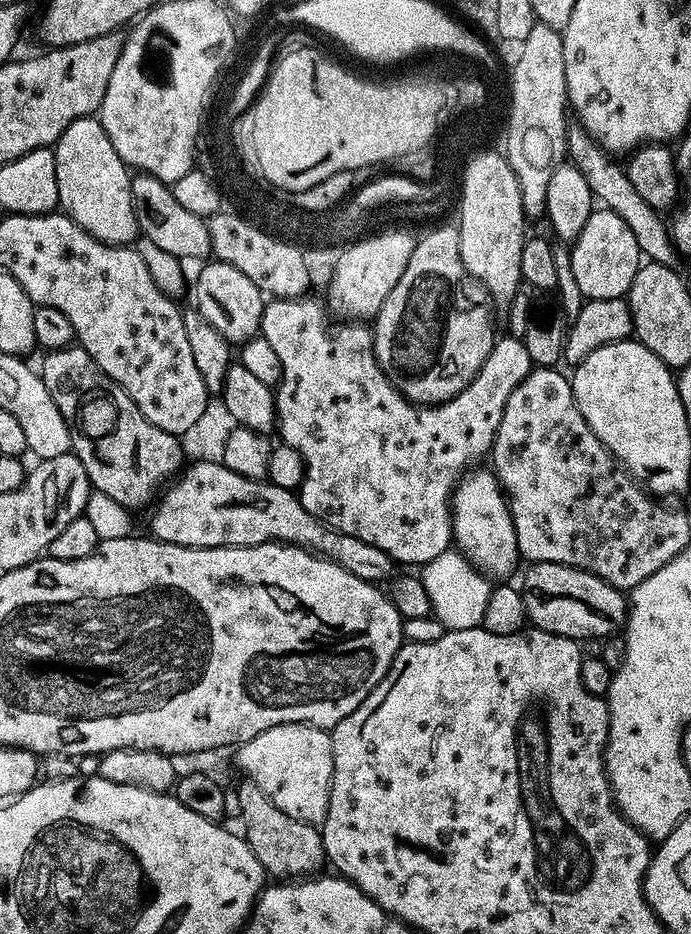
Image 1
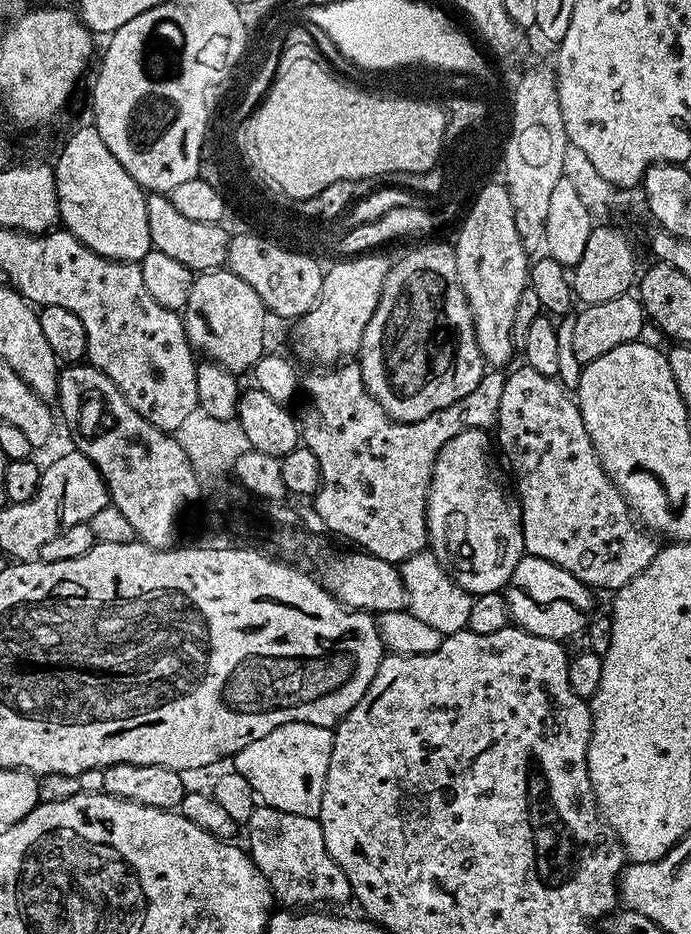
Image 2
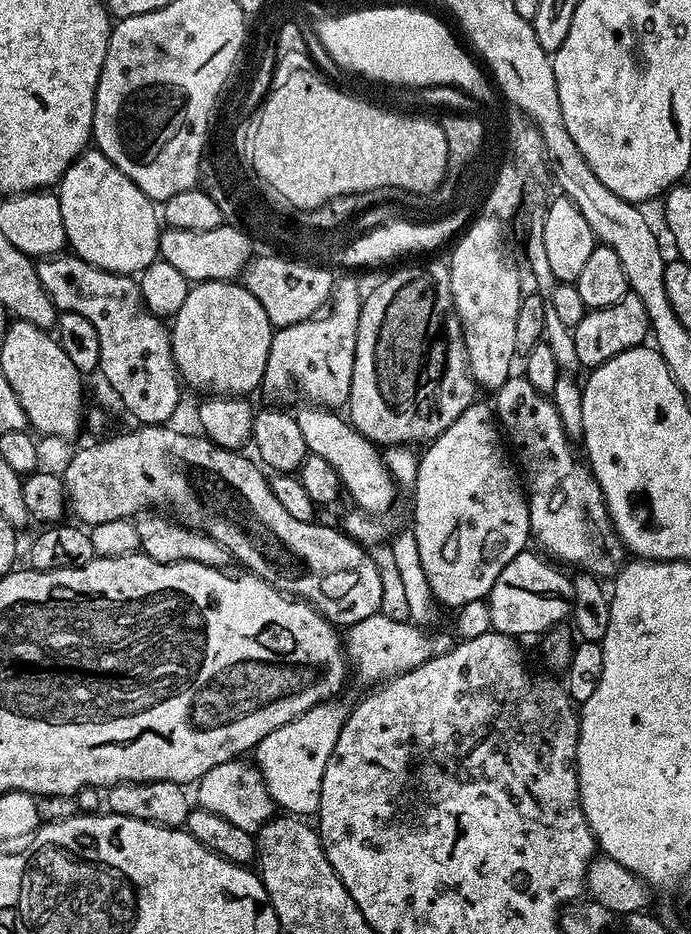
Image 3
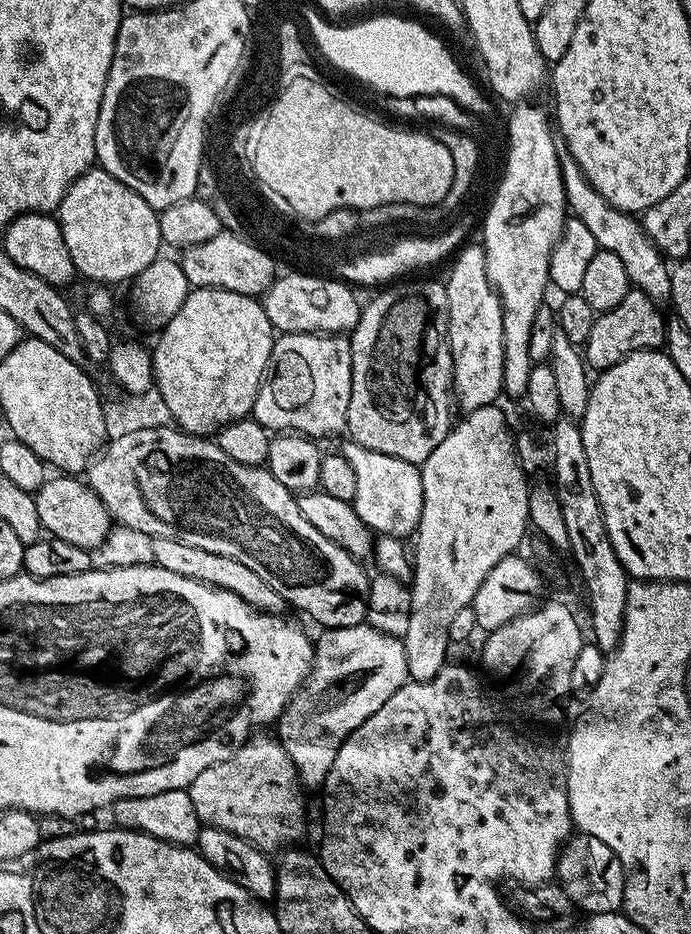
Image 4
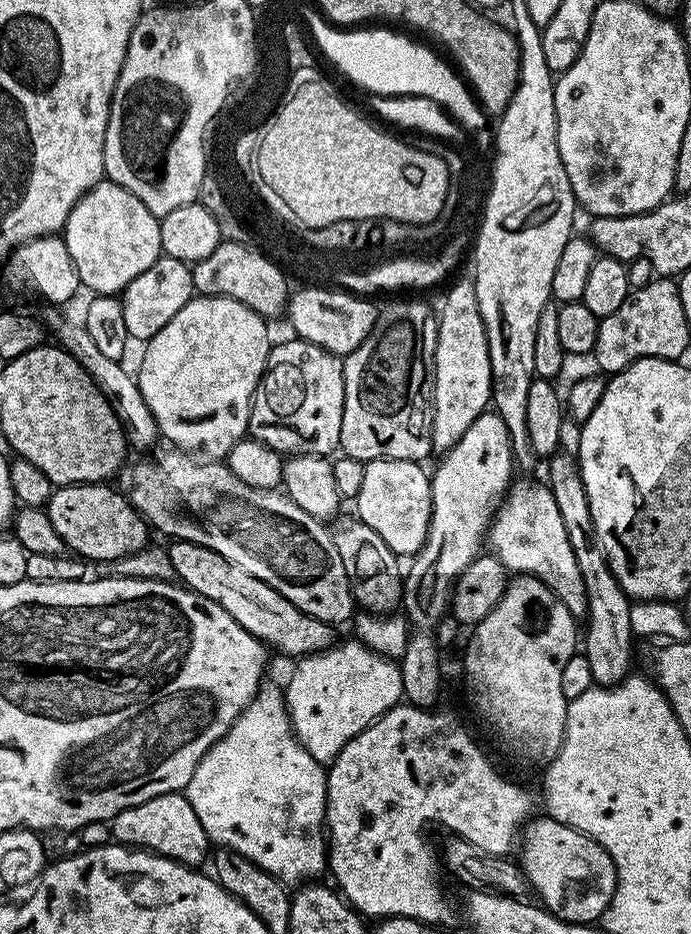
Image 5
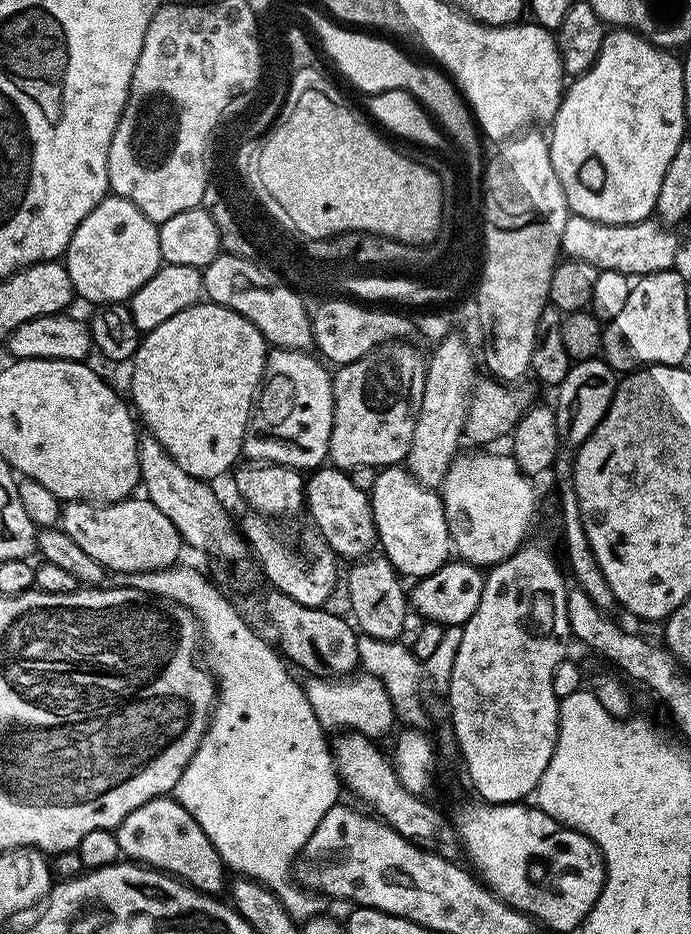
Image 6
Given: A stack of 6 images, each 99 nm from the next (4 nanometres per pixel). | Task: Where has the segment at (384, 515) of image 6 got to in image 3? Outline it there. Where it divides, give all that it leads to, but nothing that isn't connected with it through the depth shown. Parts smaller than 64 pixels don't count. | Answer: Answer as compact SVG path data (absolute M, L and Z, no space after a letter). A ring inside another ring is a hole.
M300 406L294 415L298 422L298 430L302 430L302 438L306 438L306 446L311 455L326 458L334 470L338 470L343 491L352 495L357 509L369 514L384 514L392 508L396 500L398 485L393 480L388 468L384 465L383 455L377 445L356 431L351 423L339 411L329 410L323 406Z

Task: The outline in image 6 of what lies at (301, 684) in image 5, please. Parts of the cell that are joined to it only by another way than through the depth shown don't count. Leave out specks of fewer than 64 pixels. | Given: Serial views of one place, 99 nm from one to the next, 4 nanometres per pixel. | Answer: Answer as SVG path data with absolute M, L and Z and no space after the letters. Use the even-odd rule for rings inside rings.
M353 674L343 678L312 678L306 684L306 691L310 698L310 706L314 706L314 714L318 722L326 730L347 730L361 732L363 736L381 738L391 730L392 724L397 723L396 711L390 702L390 694L386 692L386 686L378 678L367 674Z

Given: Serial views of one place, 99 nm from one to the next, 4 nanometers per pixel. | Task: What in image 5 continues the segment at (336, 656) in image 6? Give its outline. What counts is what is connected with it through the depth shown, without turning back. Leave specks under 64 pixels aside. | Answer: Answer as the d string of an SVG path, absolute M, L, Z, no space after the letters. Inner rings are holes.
M176 540L167 545L168 557L176 571L176 580L185 588L191 588L200 596L210 598L242 626L254 638L258 638L269 649L277 648L288 656L303 658L331 648L334 643L333 625L322 622L294 606L278 590L266 586L262 578L246 574L242 566L234 566L214 550L192 544L189 540Z

